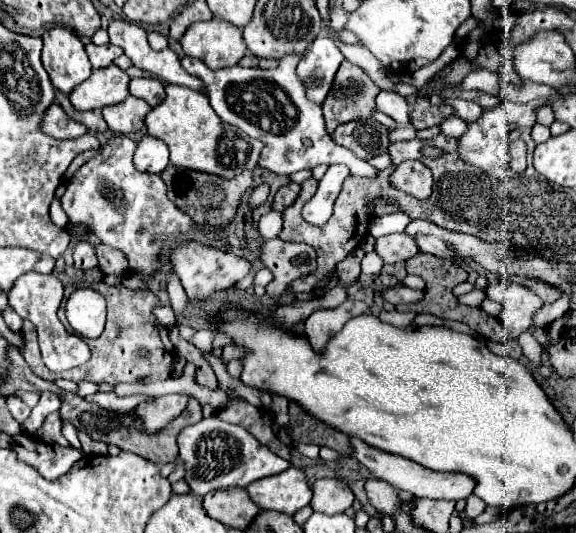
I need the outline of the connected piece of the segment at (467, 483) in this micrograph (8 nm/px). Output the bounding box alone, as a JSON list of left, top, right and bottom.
[349,435,475,499]

